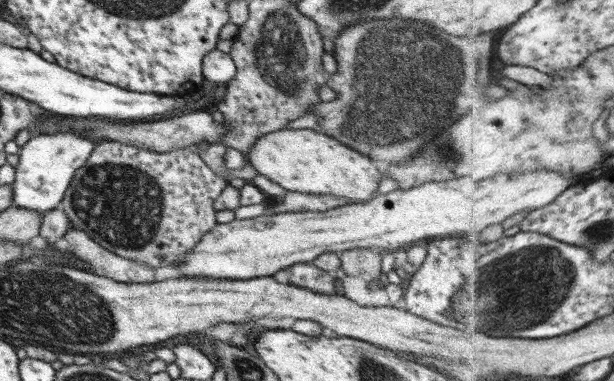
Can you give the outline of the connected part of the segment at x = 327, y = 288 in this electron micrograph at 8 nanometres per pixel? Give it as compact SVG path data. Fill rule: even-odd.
M297 263L288 266L289 280L292 285L311 290L317 294L333 295L335 275L321 270L312 263Z

